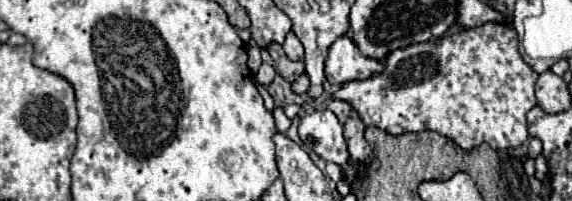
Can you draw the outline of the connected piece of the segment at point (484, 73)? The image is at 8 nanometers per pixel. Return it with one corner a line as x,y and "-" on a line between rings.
484,23
462,33
444,35
436,41
414,43
388,55
386,69
366,81
350,81
342,85
334,99
348,101
360,115
364,125
374,125
390,135
402,135
406,131
436,131
452,139
462,149
488,143
492,149
518,147
528,139
526,113
536,105
534,85
538,73
532,71
518,53
518,37
514,29
502,23

